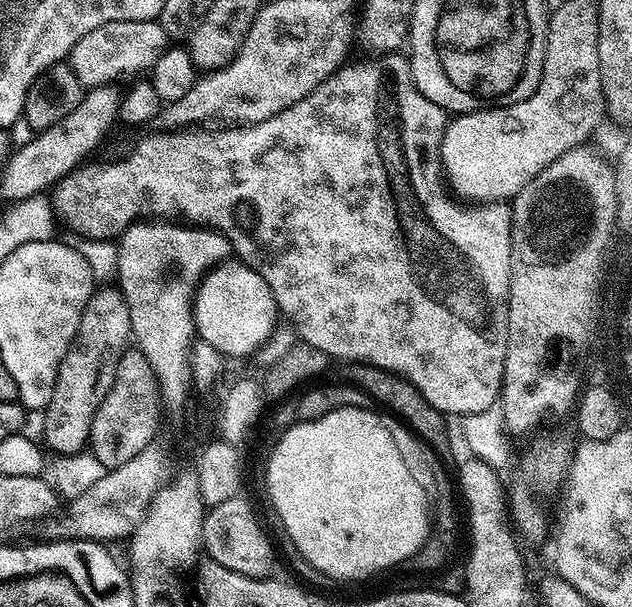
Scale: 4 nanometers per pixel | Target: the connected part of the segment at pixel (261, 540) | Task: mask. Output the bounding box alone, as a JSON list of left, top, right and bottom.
[202,496,275,578]

